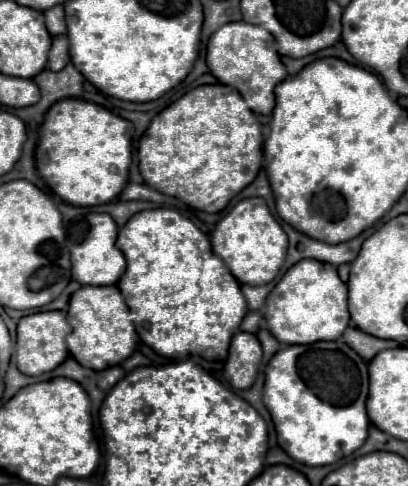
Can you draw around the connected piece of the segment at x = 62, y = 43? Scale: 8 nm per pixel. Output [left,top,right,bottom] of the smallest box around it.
[49,35,69,71]

